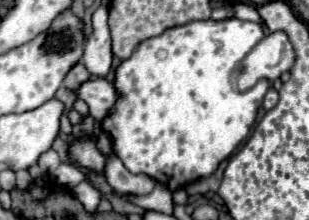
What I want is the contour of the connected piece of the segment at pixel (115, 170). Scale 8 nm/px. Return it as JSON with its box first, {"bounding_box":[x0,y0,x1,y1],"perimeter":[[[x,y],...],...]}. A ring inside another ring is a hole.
{"bounding_box":[103,154,155,196],"perimeter":[[[117,154],[107,156],[105,160],[105,170],[103,170],[103,178],[107,180],[107,184],[121,194],[135,194],[135,196],[143,196],[149,194],[155,186],[155,180],[147,174],[131,174],[127,172],[127,168],[123,166],[123,162],[117,158]]]}

